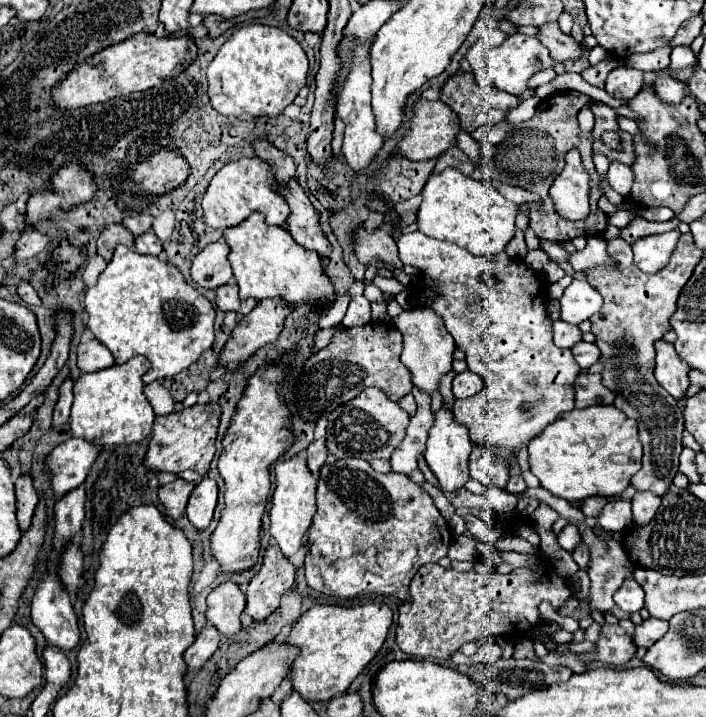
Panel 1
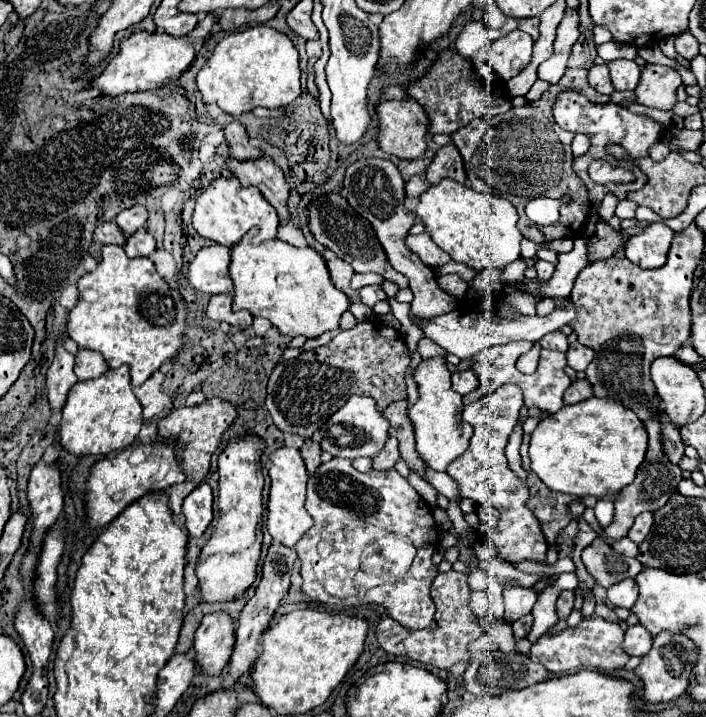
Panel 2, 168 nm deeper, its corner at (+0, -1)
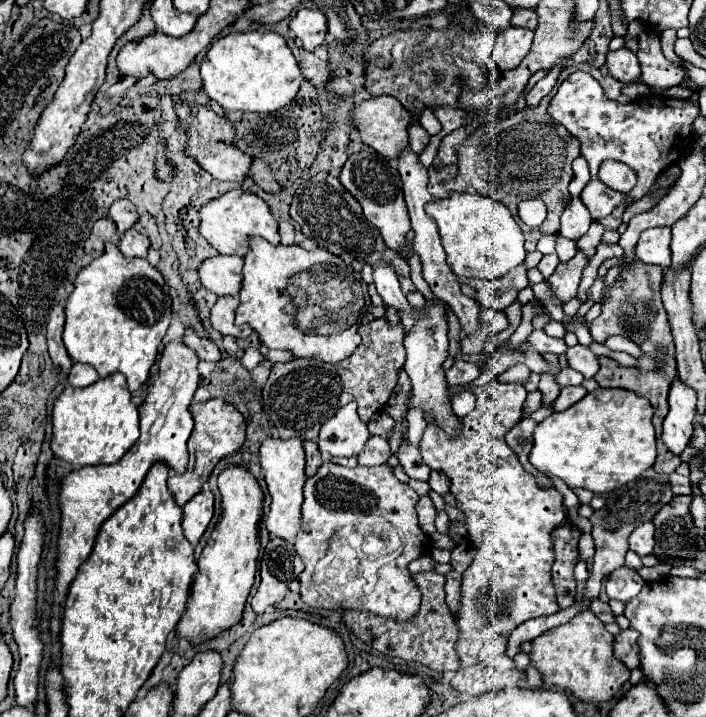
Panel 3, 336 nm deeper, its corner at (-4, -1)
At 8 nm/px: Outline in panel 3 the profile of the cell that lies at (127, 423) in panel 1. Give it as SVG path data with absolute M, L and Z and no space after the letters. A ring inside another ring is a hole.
M77 362L67 380L71 386L67 386L53 404L53 454L73 466L117 462L139 438L139 408L131 406L125 376L115 372L99 380L91 364Z

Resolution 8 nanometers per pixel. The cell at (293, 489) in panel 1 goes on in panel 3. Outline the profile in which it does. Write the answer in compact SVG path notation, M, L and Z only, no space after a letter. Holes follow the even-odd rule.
M267 438L261 444L259 450L261 456L261 468L265 472L265 482L271 494L271 510L265 520L267 530L271 536L279 536L291 544L295 544L297 534L301 532L301 504L303 504L303 484L307 480L305 476L305 454L303 454L303 440L291 438Z

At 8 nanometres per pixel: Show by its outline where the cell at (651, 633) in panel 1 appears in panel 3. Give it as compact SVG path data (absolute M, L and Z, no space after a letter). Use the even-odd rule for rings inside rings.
M633 628L623 630L619 636L615 636L615 656L627 666L627 668L639 668L639 634Z

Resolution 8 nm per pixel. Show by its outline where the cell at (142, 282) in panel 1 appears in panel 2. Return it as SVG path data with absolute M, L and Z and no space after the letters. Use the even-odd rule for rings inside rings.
M105 246L101 254L103 258L97 268L81 276L81 280L77 282L79 300L69 310L67 336L79 348L99 352L109 368L119 368L127 364L131 372L131 386L141 386L167 358L175 358L175 354L181 350L181 338L187 330L185 300L157 274L149 258L127 258L121 246Z

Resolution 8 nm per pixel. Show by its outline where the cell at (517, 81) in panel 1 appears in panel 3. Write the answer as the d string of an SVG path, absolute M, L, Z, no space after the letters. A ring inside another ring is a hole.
M511 26L505 32L499 32L495 40L495 50L493 50L499 70L501 72L515 70L531 50L531 42L533 42L533 30L527 30L527 28Z

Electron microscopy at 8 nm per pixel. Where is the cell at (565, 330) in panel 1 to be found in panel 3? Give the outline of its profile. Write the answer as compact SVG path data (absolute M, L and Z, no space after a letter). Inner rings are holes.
M533 330L531 336L529 336L527 340L535 346L535 350L537 350L539 354L547 354L547 352L563 354L563 352L567 352L567 344L565 344L565 340L547 336L545 330Z

